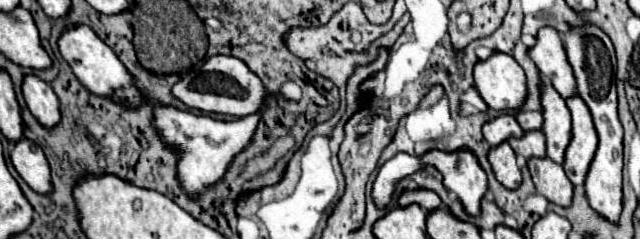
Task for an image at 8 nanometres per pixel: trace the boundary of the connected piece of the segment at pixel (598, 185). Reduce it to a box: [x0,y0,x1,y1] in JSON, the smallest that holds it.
[562,25,622,223]

